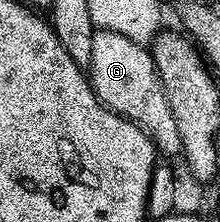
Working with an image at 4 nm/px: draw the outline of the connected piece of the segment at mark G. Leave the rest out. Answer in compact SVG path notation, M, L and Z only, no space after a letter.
M97 29L93 41L86 76L92 82L92 90L101 105L133 121L146 136L152 138L163 156L164 153L168 157L175 153L177 156L181 152L178 123L174 123L164 84L160 81L160 72L156 70L156 60L152 58L151 52L141 42L126 39L126 35L118 35L118 31Z

